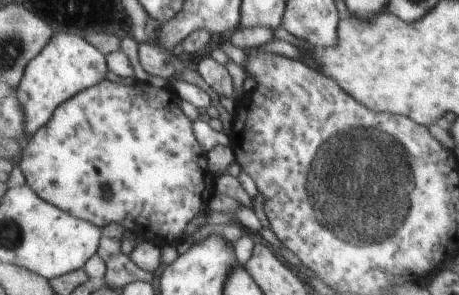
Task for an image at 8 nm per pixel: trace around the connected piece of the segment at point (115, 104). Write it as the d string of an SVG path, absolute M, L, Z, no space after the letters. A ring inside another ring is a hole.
M104 79L100 84L90 87L88 90L82 90L58 106L50 120L29 138L28 144L23 148L20 166L22 174L26 177L26 185L30 186L42 200L50 202L56 208L60 208L76 218L84 218L88 222L94 222L96 226L102 227L114 222L114 224L122 225L136 236L142 237L144 241L150 241L163 249L179 245L184 237L188 236L185 234L186 226L194 220L194 217L202 214L208 206L208 202L215 192L215 177L210 173L207 153L203 152L198 144L192 130L192 122L178 106L178 99L170 87L158 88L158 86L152 86L152 84L142 81L136 81L135 84L118 84L118 82ZM106 188L110 190L108 198L104 196Z

